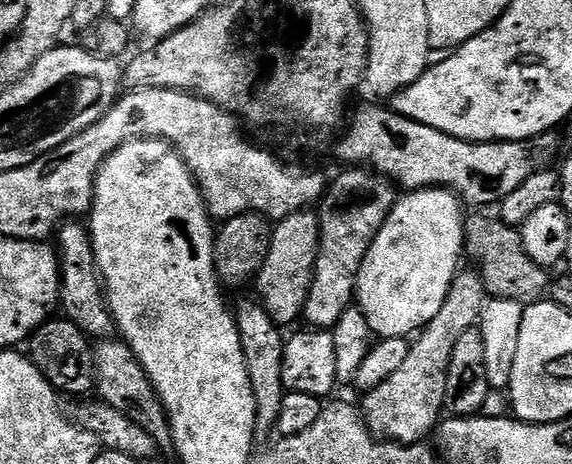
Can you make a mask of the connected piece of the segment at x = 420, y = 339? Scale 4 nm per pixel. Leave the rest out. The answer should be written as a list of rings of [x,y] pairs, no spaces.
[[[440,308],[436,316],[427,321],[424,329],[413,339],[410,347],[410,354],[400,368],[388,376],[384,384],[380,384],[376,389],[369,391],[365,395],[366,410],[364,409],[365,425],[370,427],[370,433],[382,440],[389,440],[399,444],[418,444],[431,437],[432,431],[438,426],[444,414],[446,404],[446,372],[448,364],[452,358],[452,348],[456,348],[456,340],[464,336],[464,332],[472,329],[472,315],[466,310],[447,310]]]

